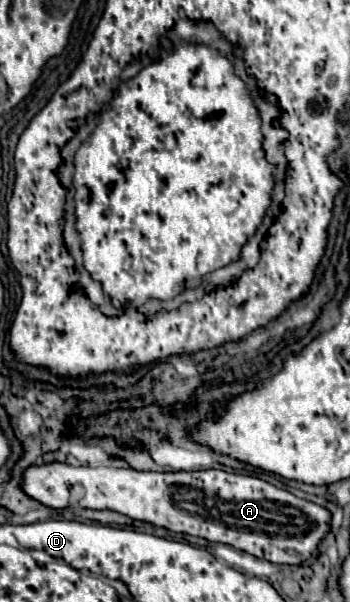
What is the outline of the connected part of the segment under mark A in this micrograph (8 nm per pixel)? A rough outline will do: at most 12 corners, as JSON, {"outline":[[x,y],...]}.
{"outline":[[35,465],[53,509],[111,509],[301,565],[332,515],[249,475]]}

